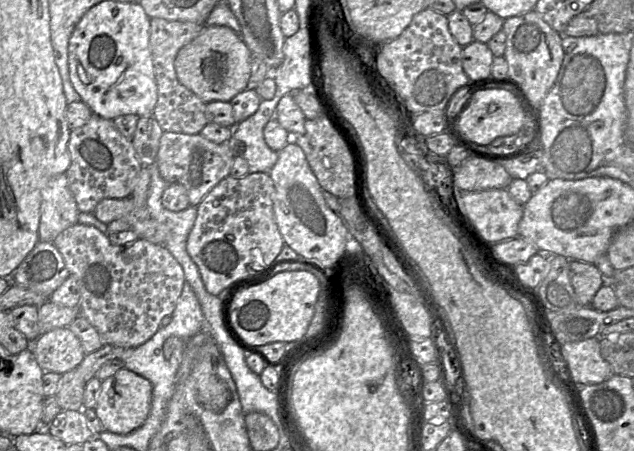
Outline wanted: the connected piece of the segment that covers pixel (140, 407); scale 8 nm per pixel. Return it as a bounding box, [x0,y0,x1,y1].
[95,368,151,435]

